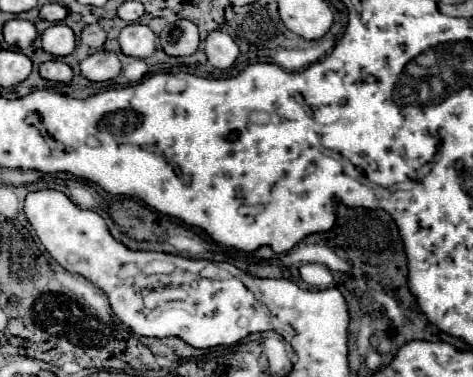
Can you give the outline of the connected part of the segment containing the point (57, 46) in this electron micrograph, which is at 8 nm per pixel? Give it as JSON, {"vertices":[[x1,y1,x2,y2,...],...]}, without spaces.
{"vertices":[[57,23,45,29,41,35,41,41,43,41,43,51,51,53,53,57,65,57,75,49,75,35,63,23]]}

